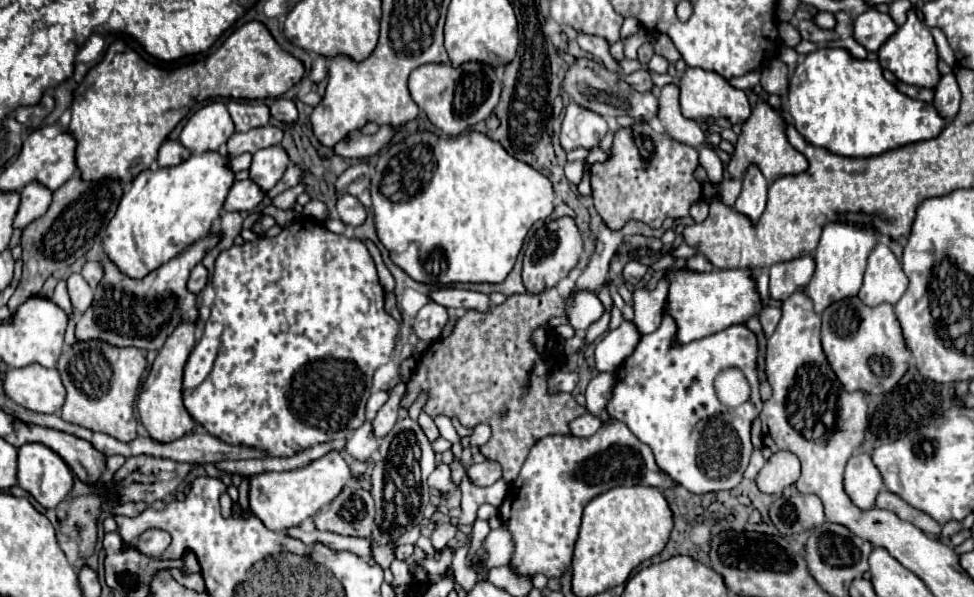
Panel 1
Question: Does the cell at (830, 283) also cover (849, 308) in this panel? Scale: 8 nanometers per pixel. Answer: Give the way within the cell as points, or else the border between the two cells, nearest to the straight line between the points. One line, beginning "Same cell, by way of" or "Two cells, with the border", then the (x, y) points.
Two cells, with the border (820, 314), (823, 314), (823, 311), (831, 303), (837, 303), (837, 301), (857, 296)

